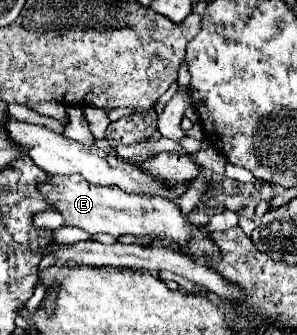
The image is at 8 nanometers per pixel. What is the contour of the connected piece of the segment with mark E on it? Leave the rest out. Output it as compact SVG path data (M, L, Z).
M51 176L51 180L39 190L45 194L47 202L63 214L67 226L77 226L89 234L111 234L115 238L123 234L131 236L151 236L161 238L165 246L177 244L183 254L193 260L215 260L219 258L219 248L211 240L211 234L203 226L191 224L179 206L167 198L153 196L135 196L127 194L115 186L97 186L83 180L83 176Z

